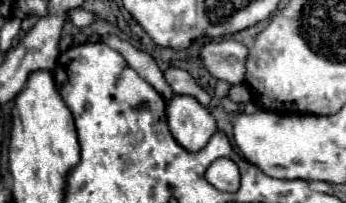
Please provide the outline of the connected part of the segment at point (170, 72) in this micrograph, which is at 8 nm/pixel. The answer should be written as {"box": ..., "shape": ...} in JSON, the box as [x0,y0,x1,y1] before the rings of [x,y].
{"box":[164,67,210,105],"shape":[[[168,67],[164,71],[164,79],[172,87],[174,95],[192,95],[202,105],[210,103],[210,95],[192,79],[192,75],[188,71],[184,71],[180,67]]]}

